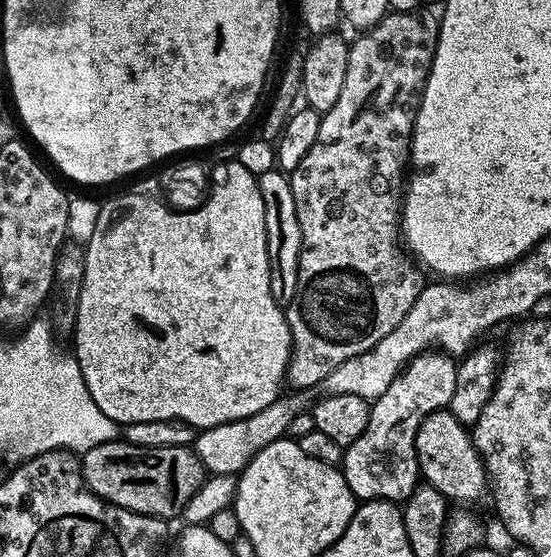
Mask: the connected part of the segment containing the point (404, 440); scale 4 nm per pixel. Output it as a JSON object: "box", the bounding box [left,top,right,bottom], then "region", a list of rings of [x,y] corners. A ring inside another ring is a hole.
{"box":[343,351,458,503],"region":[[[437,351],[421,353],[406,365],[405,369],[379,395],[369,406],[369,418],[367,419],[367,431],[355,439],[355,443],[344,446],[343,449],[343,472],[347,479],[347,487],[362,501],[391,501],[404,503],[419,484],[419,470],[417,467],[417,448],[415,439],[423,419],[427,415],[442,412],[451,403],[455,395],[455,375],[457,374],[458,362],[452,356],[441,354]]]}

